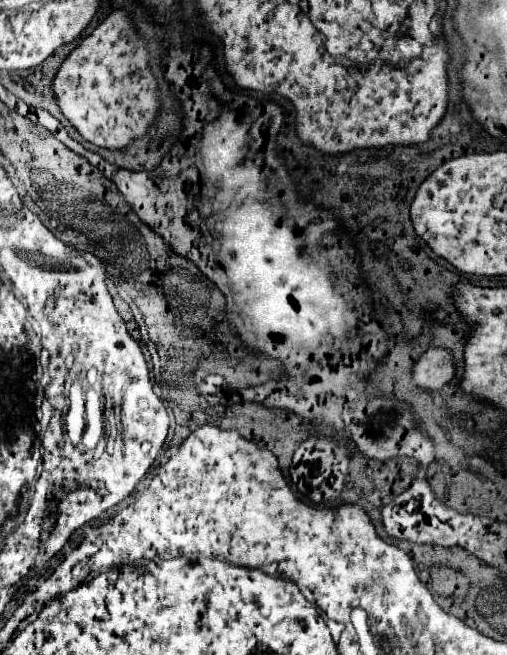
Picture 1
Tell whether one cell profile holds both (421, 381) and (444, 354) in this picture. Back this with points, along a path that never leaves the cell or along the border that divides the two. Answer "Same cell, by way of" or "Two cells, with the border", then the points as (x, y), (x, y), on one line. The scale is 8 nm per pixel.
Same cell, by way of (421, 371)

